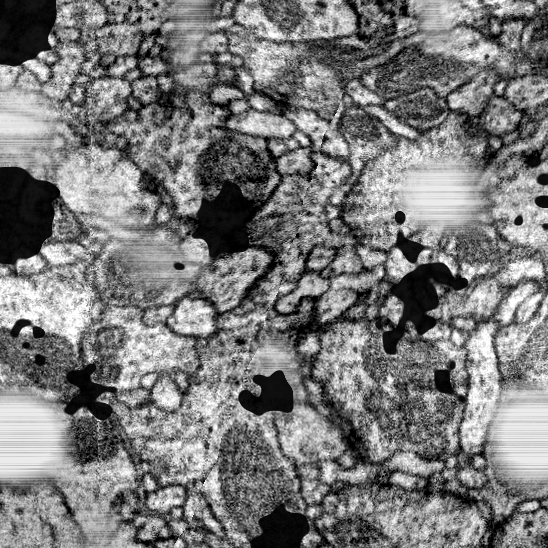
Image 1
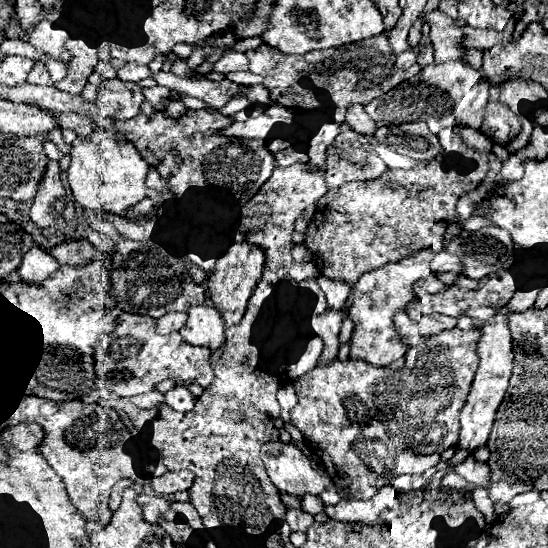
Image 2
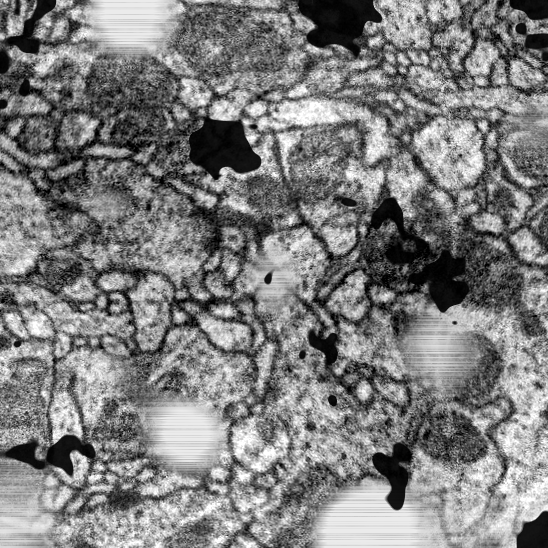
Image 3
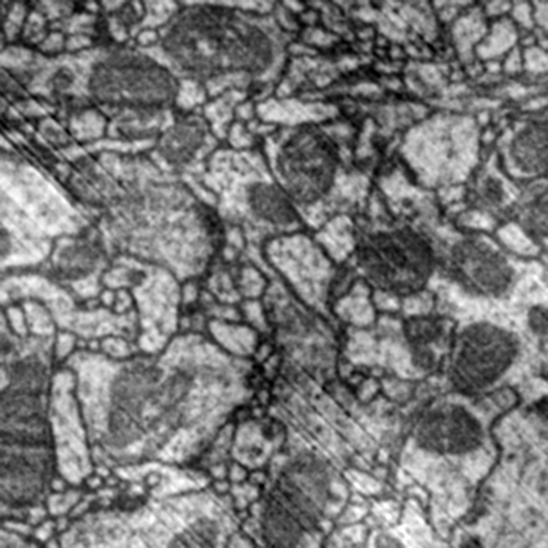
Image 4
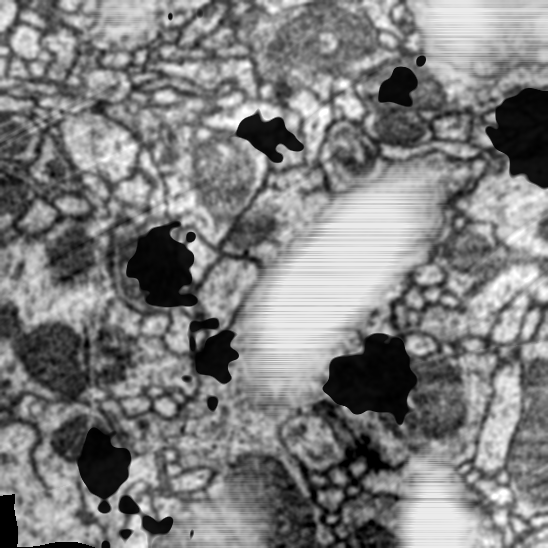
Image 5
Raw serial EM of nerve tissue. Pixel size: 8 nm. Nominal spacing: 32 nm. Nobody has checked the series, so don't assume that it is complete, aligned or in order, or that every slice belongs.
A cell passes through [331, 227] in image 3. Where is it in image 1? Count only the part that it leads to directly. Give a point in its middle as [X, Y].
[202, 247]

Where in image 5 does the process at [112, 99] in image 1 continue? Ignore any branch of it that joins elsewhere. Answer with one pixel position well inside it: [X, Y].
[111, 85]

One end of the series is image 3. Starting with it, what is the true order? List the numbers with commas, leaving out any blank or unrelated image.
3, 4, 5, 2, 1

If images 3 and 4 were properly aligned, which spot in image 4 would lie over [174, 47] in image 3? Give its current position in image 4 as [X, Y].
[170, 50]

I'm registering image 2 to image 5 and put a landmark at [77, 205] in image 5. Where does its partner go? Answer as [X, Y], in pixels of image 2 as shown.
[76, 247]

